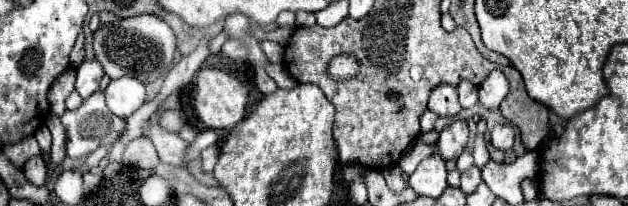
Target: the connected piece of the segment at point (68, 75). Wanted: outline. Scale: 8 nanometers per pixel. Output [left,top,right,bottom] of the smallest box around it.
[49,70,75,116]

